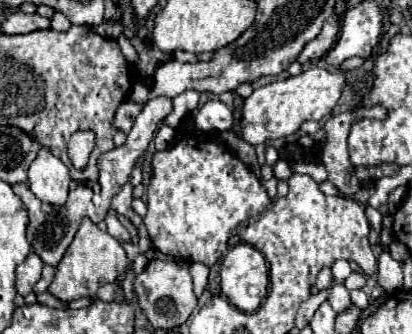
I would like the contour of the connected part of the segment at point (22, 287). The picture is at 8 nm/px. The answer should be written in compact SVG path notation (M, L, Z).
M30 252L28 258L16 268L16 290L20 296L26 296L32 292L34 284L40 280L44 262L38 258L36 252Z

